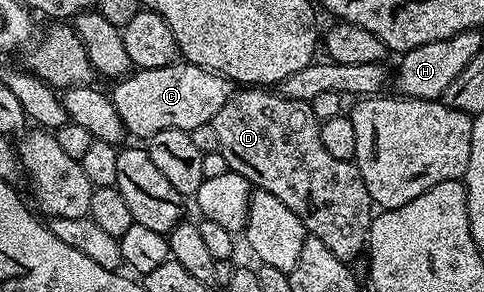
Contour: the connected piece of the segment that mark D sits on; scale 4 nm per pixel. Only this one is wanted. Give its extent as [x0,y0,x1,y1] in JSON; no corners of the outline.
[212,88,375,264]

